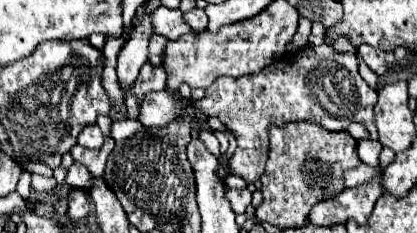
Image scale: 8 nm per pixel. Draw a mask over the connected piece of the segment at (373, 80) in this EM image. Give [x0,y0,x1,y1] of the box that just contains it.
[358,62,378,90]

